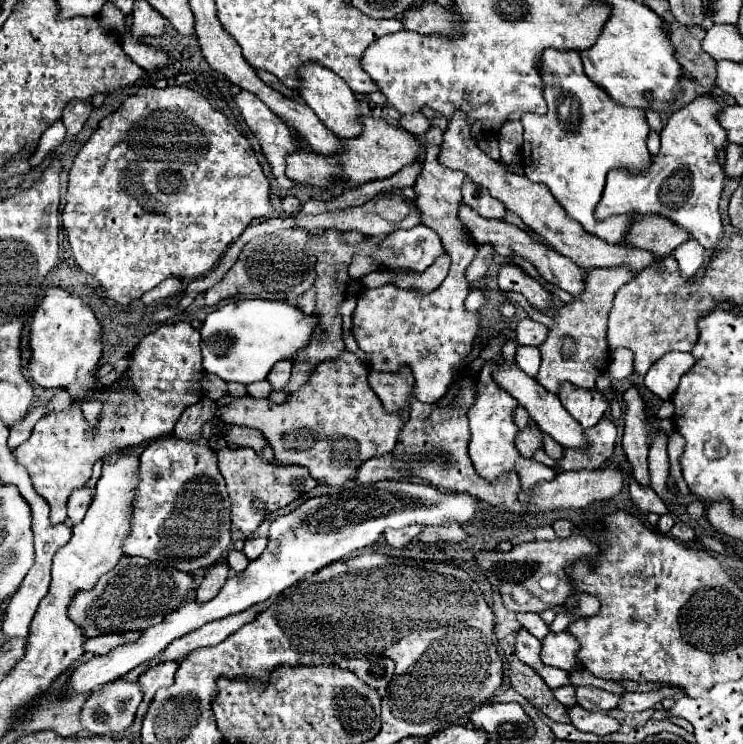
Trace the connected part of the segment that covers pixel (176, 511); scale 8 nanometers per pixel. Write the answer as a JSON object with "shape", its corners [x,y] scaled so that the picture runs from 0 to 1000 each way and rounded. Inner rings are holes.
{"shape":[[[217,589],[203,594],[187,613],[184,656],[176,680],[176,712],[166,726],[168,747],[192,747],[206,755],[227,758],[244,769],[260,772],[268,763],[281,763],[311,731],[311,696],[308,696],[308,664],[303,645],[292,629],[292,608],[279,597],[252,594],[241,589]]]}

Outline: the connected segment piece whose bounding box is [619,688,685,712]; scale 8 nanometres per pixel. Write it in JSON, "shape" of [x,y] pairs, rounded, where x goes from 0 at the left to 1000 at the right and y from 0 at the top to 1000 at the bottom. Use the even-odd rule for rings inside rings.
{"shape":[[[890,925],[890,927],[876,927],[876,930],[841,930],[833,952],[841,957],[865,957],[887,946],[892,938],[914,938],[919,933],[922,930],[917,925]]]}

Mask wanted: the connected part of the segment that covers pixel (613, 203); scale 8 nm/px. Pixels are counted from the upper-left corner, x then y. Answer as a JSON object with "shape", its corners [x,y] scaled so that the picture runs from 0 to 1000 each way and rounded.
{"shape":[[[949,126],[949,129],[938,129],[922,145],[911,148],[900,159],[895,172],[890,175],[890,204],[884,210],[879,210],[879,220],[868,234],[847,237],[844,231],[836,231],[836,228],[820,231],[814,258],[812,258],[809,272],[803,274],[801,290],[817,293],[825,288],[847,288],[847,285],[855,285],[863,290],[890,288],[890,290],[903,293],[919,309],[925,309],[952,336],[965,336],[965,328],[973,323],[973,301],[970,301],[965,277],[968,277],[968,266],[973,258],[973,242],[976,242],[976,231],[973,231],[973,223],[968,220],[965,207],[978,194],[978,175],[968,164],[968,151],[976,142],[978,142],[978,137],[968,134],[968,129]]]}

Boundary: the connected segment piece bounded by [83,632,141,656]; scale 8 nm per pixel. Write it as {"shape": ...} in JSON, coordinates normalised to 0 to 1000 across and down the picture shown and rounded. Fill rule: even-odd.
{"shape":[[[163,849],[163,852],[147,852],[147,855],[131,855],[131,858],[120,858],[112,871],[114,876],[122,879],[147,879],[152,871],[171,866],[171,863],[182,863],[190,855],[190,849]]]}

